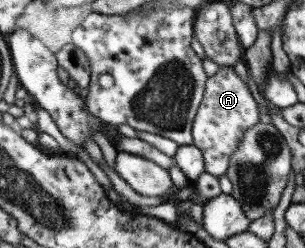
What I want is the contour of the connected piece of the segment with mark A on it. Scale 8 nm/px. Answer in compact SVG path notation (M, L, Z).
M220 66L219 70L205 81L205 88L195 116L191 122L191 144L200 150L204 171L212 176L224 175L230 154L239 145L244 131L258 122L260 113L254 91L240 81L232 66Z

